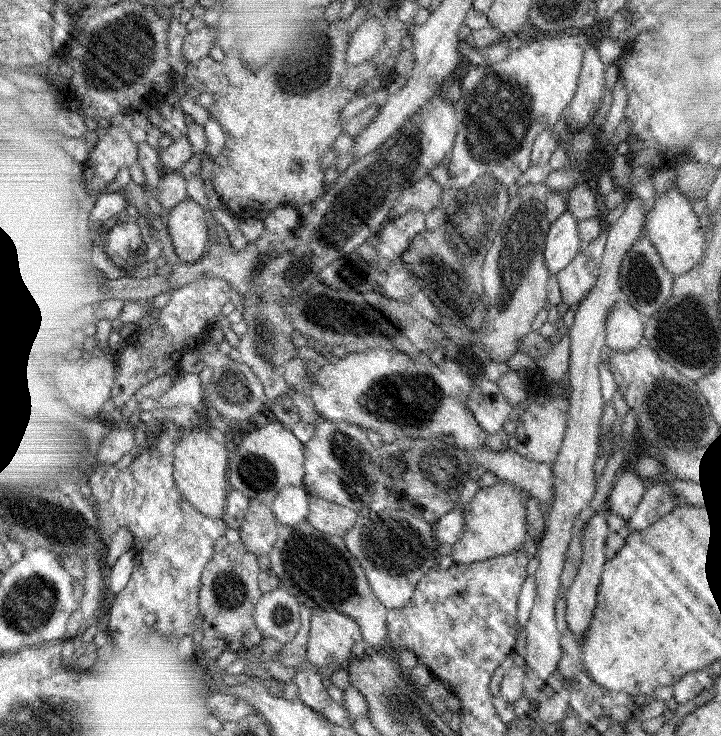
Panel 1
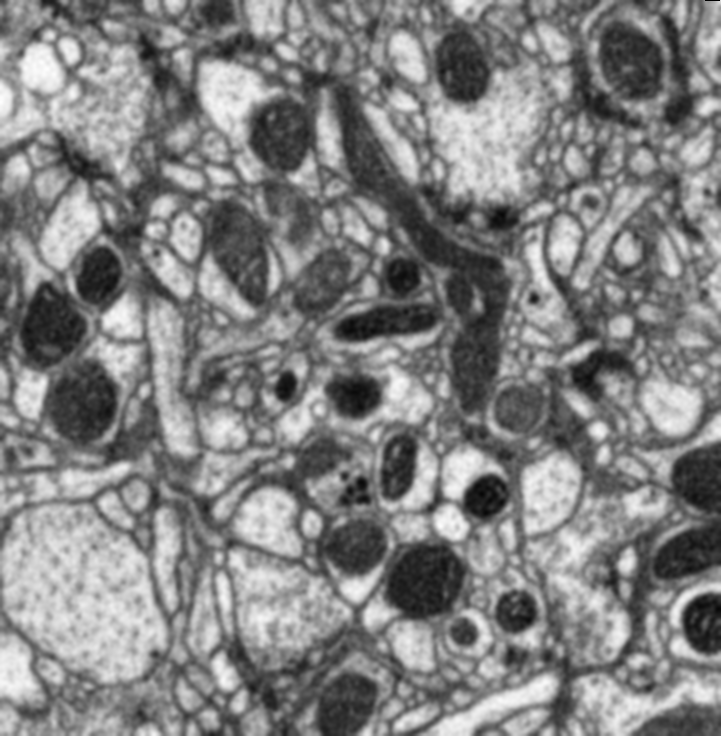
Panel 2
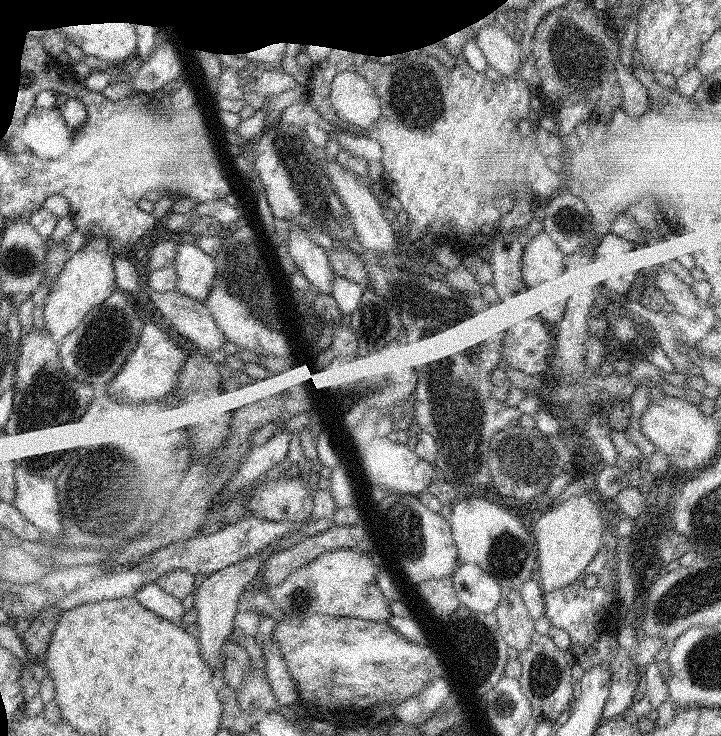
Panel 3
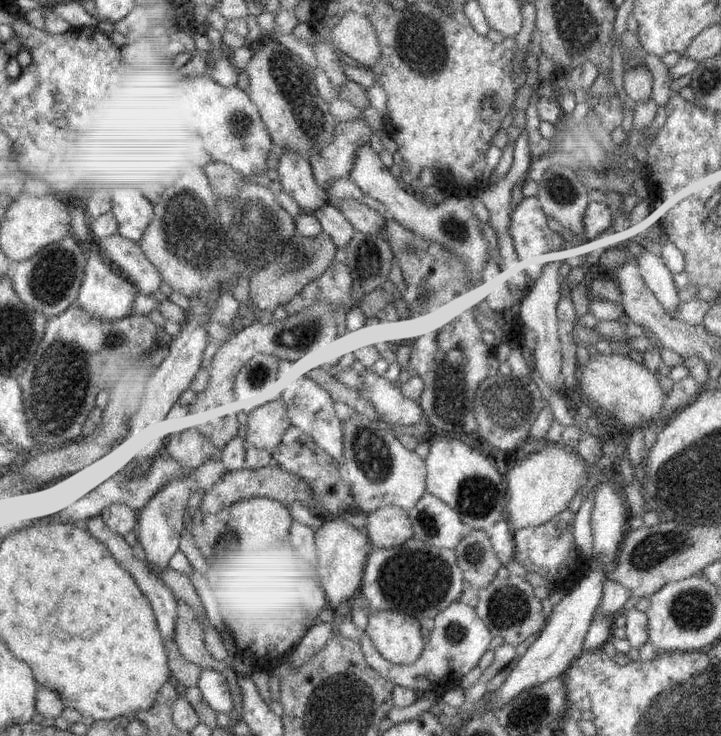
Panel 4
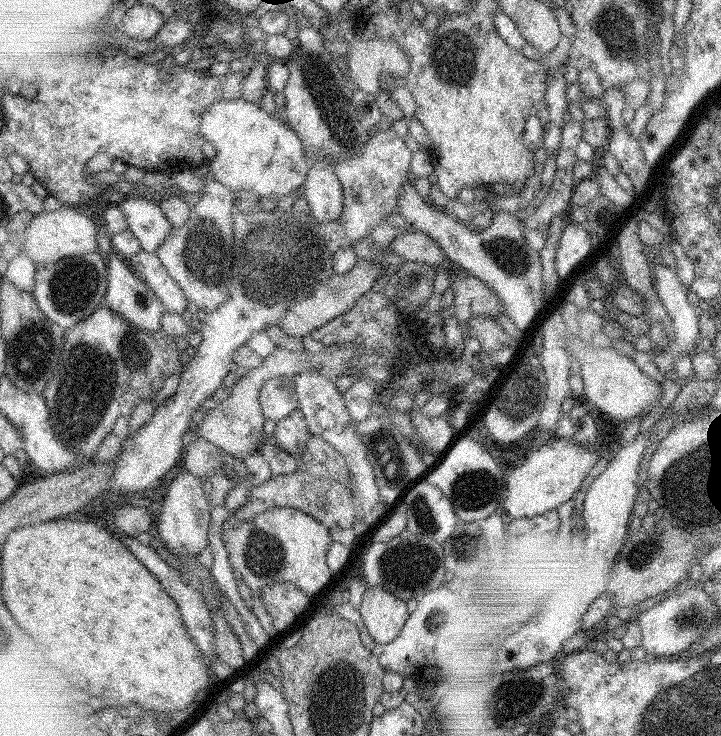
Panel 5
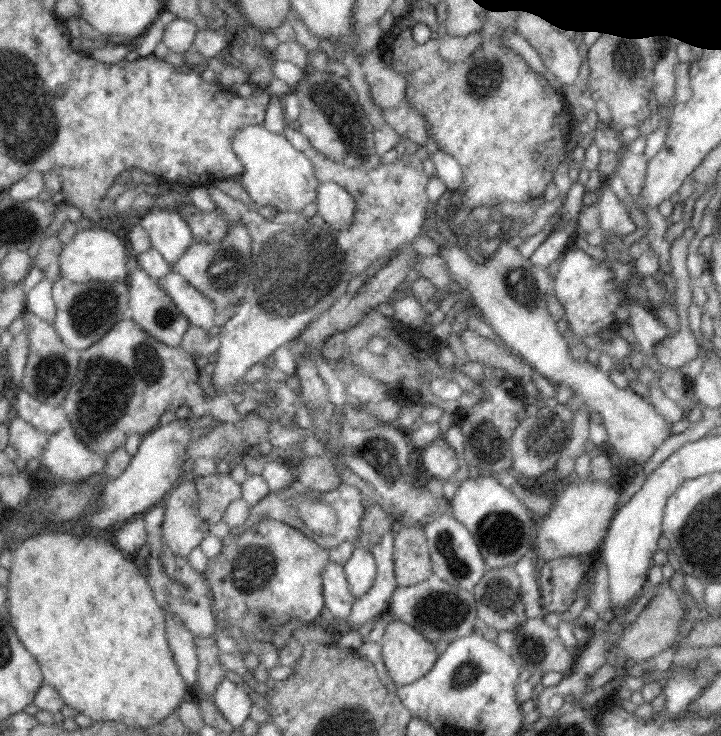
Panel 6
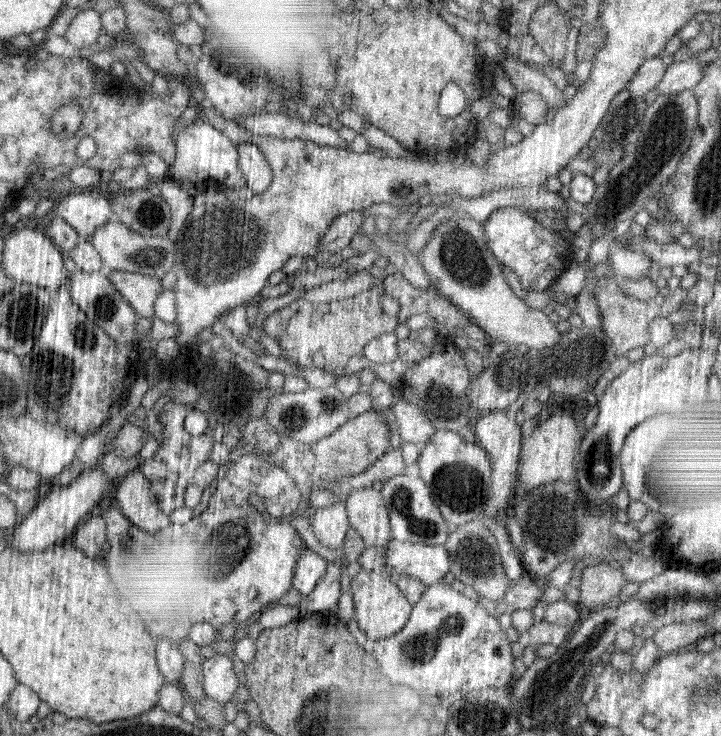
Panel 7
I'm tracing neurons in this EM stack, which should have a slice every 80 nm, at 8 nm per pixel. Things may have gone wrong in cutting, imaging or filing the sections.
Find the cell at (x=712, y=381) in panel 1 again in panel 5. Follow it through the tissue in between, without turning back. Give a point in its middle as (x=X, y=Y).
(x=30, y=413)

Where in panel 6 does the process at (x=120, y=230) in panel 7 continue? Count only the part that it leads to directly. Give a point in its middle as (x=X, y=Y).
(x=221, y=271)

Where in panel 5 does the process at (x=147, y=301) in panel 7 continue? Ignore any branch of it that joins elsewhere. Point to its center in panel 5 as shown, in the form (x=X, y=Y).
(x=146, y=266)

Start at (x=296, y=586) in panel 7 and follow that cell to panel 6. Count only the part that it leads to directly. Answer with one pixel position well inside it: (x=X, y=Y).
(x=334, y=589)

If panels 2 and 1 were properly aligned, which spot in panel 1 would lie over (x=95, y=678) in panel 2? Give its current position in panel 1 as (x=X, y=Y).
(x=645, y=692)

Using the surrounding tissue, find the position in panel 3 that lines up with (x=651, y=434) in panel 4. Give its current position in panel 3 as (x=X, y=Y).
(x=696, y=472)

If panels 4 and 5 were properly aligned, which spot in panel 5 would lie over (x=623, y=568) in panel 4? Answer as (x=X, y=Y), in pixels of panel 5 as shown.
(x=619, y=567)

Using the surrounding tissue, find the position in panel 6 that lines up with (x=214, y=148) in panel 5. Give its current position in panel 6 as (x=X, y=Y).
(x=239, y=167)

